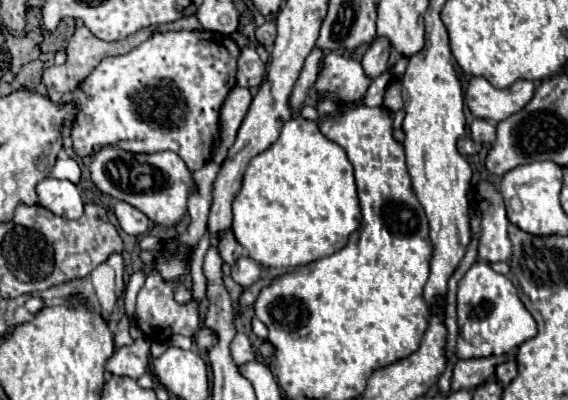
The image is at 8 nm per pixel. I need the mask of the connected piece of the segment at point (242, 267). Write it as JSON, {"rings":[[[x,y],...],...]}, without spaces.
{"rings":[[[240,257],[236,261],[236,265],[232,267],[232,279],[242,285],[244,289],[248,289],[250,285],[254,285],[260,279],[260,265],[256,261],[252,261],[250,257]]]}

